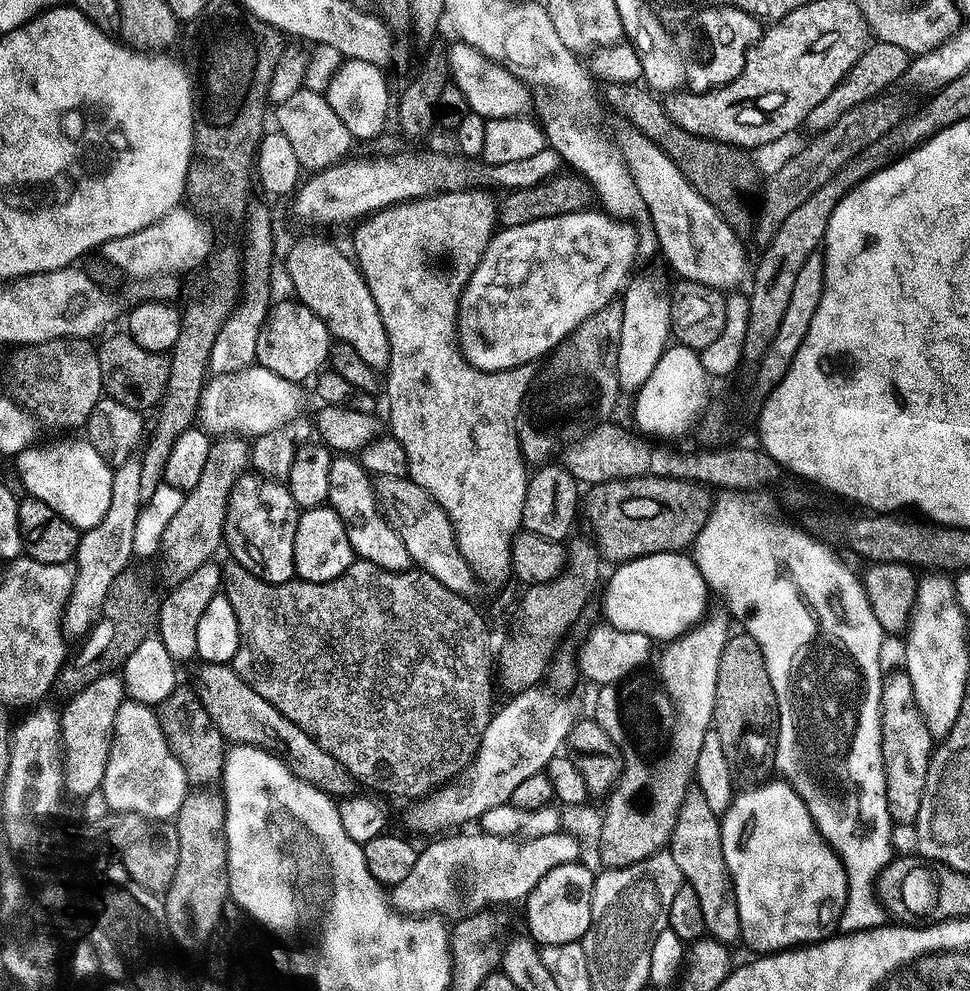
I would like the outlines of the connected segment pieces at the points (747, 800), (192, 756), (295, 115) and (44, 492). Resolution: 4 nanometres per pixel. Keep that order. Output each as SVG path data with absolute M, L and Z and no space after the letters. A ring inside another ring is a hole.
M788 782L783 784L764 784L752 786L749 792L742 791L732 801L729 810L722 817L720 829L722 830L722 846L727 850L726 864L732 864L732 869L727 872L730 877L731 887L734 889L734 907L740 914L740 935L743 943L748 943L756 951L756 954L777 954L791 952L813 944L823 944L837 931L836 923L844 916L844 904L847 902L848 878L844 871L844 864L835 850L824 840L822 834L816 828L815 820L810 816L806 802L799 797Z
M177 687L166 702L157 705L156 713L162 726L164 737L173 744L172 753L186 770L191 789L205 789L221 781L226 758L226 743L223 737L215 734L208 713L200 703L197 691L193 688Z
M300 88L278 110L275 109L274 120L277 120L279 133L287 138L294 149L295 157L303 171L315 174L327 170L349 157L354 139L345 124L332 110L325 95Z
M64 440L53 448L44 448L41 452L31 453L32 461L28 464L28 473L24 476L24 484L28 492L36 500L41 500L48 508L56 511L57 517L63 518L77 530L89 530L98 527L104 520L111 504L113 469L105 458L89 442L80 440Z

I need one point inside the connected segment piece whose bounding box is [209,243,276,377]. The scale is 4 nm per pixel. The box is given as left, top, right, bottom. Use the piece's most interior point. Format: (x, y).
(235, 350)

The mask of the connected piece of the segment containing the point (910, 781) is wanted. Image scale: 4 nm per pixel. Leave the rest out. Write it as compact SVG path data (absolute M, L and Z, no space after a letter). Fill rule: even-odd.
M899 670L887 677L884 681L884 756L886 778L889 790L889 812L897 825L915 822L920 816L920 809L924 806L924 794L928 790L928 767L932 764L934 755L934 739L928 729L928 720L916 707L914 690L911 678L904 670Z

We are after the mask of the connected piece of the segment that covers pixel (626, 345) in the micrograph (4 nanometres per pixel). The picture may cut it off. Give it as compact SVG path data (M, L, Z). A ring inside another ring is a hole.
M654 274L637 275L629 281L624 292L625 306L622 338L618 344L617 370L619 388L623 395L637 395L650 380L656 366L671 341L671 297L668 286Z

